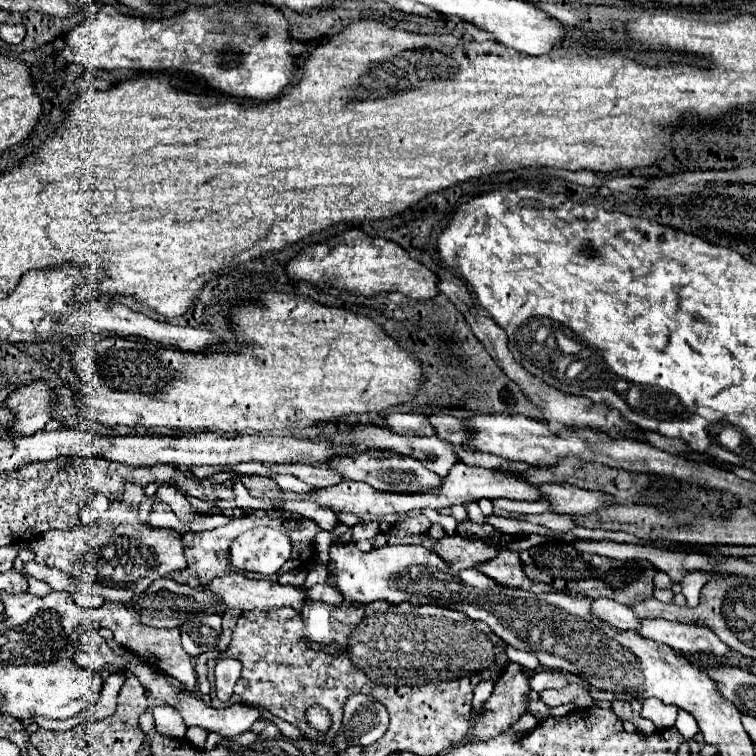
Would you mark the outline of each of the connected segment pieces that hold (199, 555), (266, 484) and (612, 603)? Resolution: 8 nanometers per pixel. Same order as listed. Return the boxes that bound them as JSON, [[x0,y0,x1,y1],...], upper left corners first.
[[170,530,234,586],[240,476,284,502],[592,598,640,630]]

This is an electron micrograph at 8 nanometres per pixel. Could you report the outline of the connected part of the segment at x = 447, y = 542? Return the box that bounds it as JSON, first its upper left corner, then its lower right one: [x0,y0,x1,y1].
[432,536,498,570]

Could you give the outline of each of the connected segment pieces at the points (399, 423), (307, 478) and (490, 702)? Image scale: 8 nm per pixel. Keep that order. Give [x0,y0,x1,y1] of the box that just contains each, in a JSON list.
[[370,414,434,436],[272,464,344,488],[466,664,528,742]]

